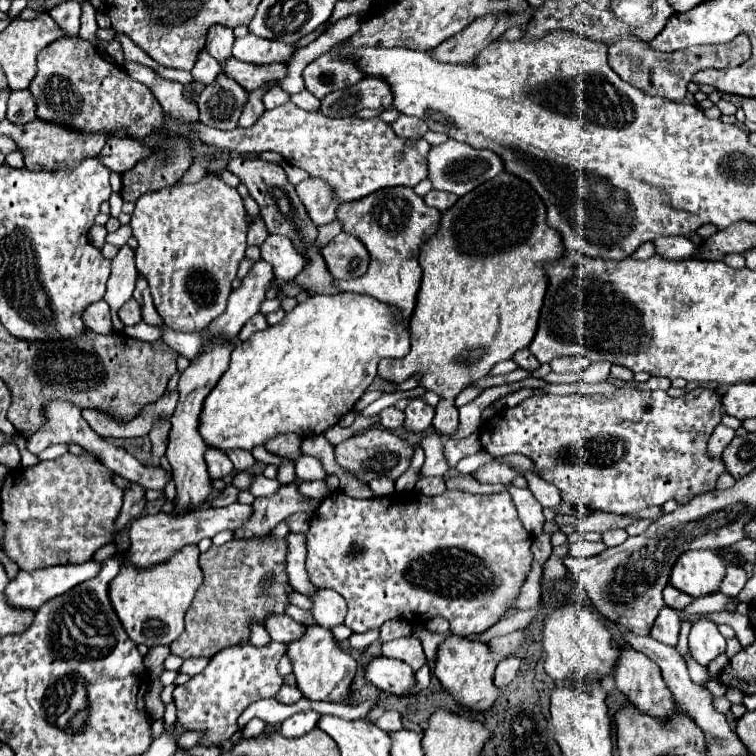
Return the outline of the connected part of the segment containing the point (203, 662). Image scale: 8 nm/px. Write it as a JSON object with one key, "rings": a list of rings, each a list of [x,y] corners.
{"rings":[[[187,659],[187,661],[183,661],[179,673],[197,675],[197,673],[201,673],[207,667],[207,663],[209,663],[209,659]]]}

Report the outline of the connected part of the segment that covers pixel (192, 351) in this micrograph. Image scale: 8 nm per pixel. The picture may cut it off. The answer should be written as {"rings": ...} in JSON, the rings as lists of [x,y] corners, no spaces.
{"rings":[[[157,325],[161,329],[161,339],[175,349],[179,355],[185,355],[187,359],[193,359],[199,351],[199,333],[179,333],[179,331],[171,331],[167,329],[167,325]]]}

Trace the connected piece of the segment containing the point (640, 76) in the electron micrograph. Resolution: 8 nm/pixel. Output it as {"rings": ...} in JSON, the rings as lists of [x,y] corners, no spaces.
{"rings":[[[739,35],[737,41],[725,45],[695,45],[675,53],[657,53],[641,40],[624,39],[620,43],[609,45],[609,65],[611,69],[629,85],[635,85],[649,95],[659,95],[669,101],[683,101],[687,95],[687,85],[693,81],[693,75],[709,67],[737,67],[751,57],[751,42],[747,35]]]}

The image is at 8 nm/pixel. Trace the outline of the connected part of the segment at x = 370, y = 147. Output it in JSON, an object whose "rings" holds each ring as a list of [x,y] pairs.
{"rings":[[[285,103],[265,111],[253,127],[221,131],[199,125],[195,135],[215,147],[237,153],[275,151],[295,167],[305,169],[311,177],[325,179],[335,195],[335,201],[357,201],[377,189],[407,185],[415,187],[427,177],[427,151],[431,145],[425,139],[401,139],[379,117],[373,119],[329,119],[319,111],[303,111],[293,103]]]}

